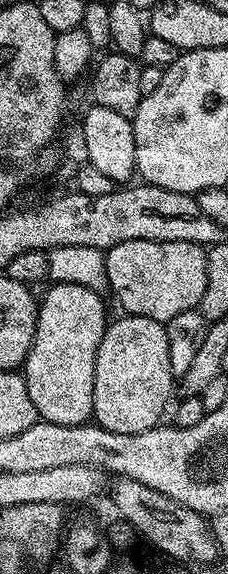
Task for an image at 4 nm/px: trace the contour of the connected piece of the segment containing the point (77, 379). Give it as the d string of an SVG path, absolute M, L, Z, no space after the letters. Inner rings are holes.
M57 282L49 287L44 299L39 299L34 340L22 367L26 392L30 392L30 400L43 421L63 426L83 426L92 418L94 408L94 360L98 360L98 344L102 344L106 325L104 302L97 291L82 288L82 284Z

